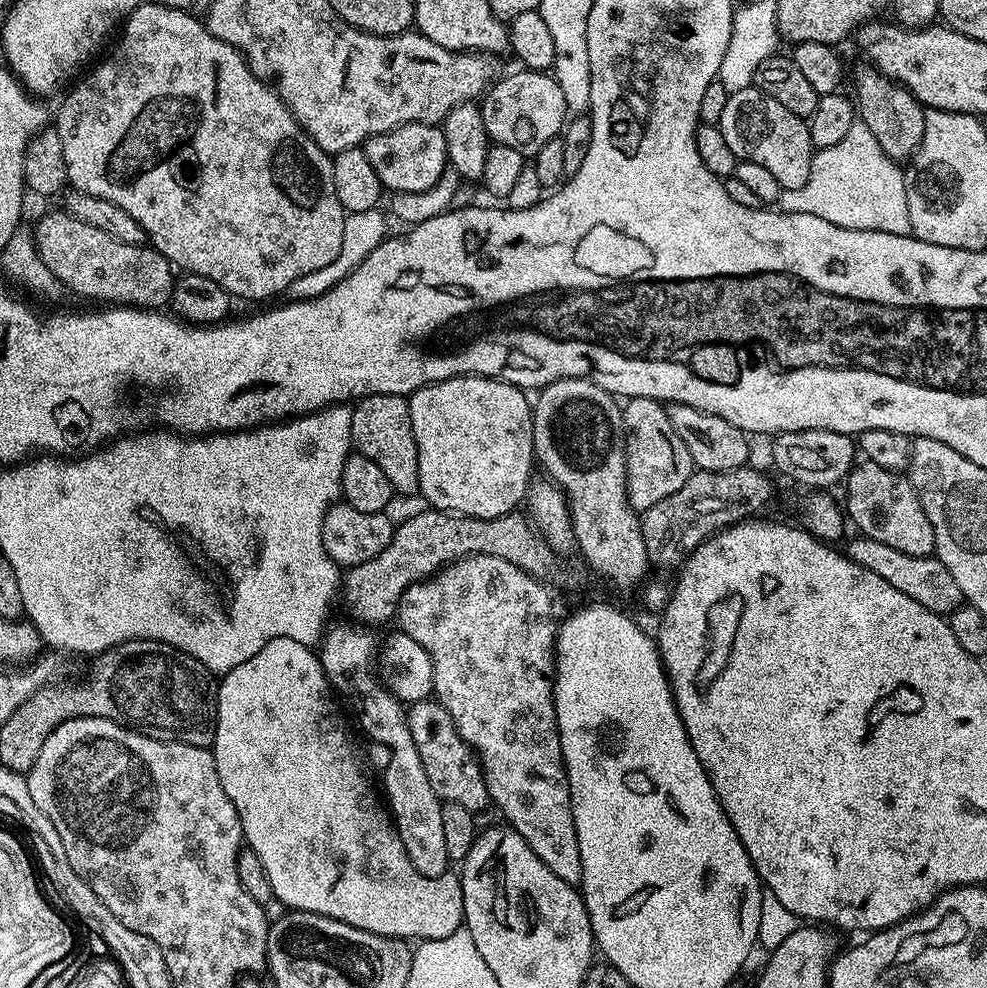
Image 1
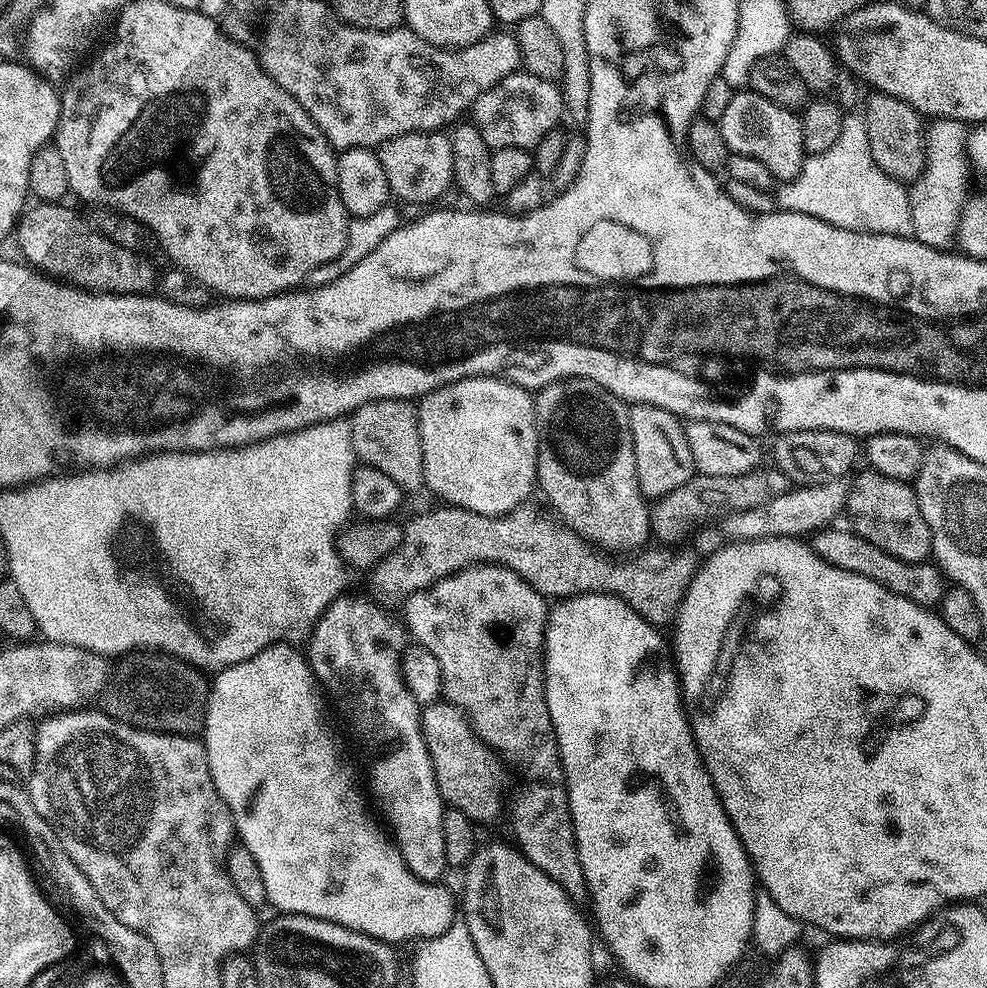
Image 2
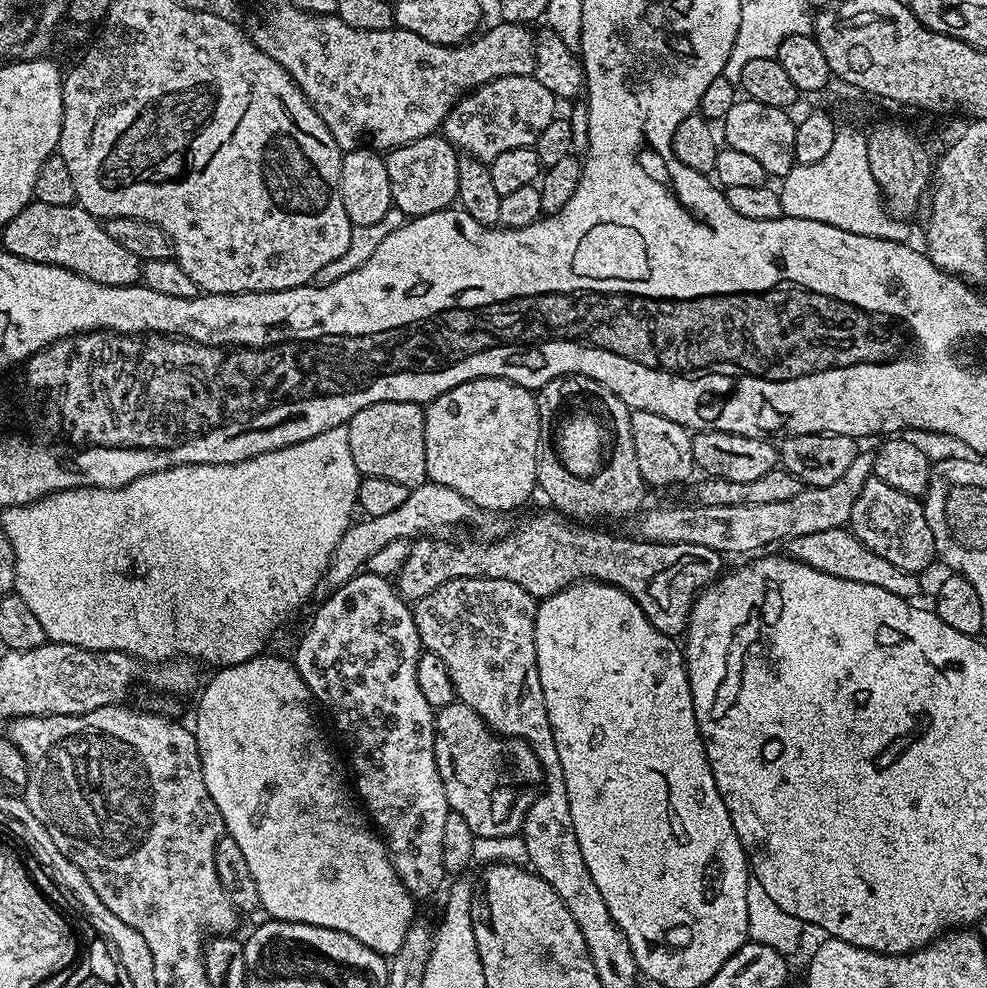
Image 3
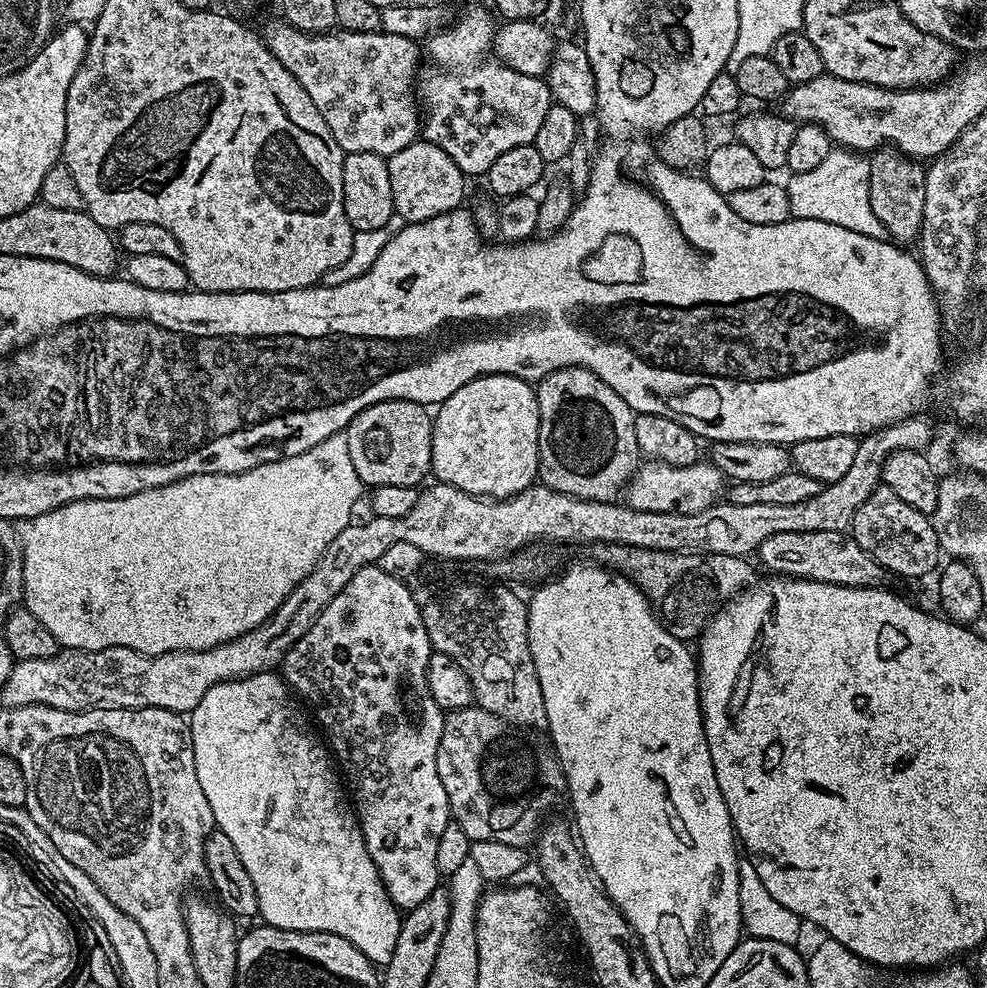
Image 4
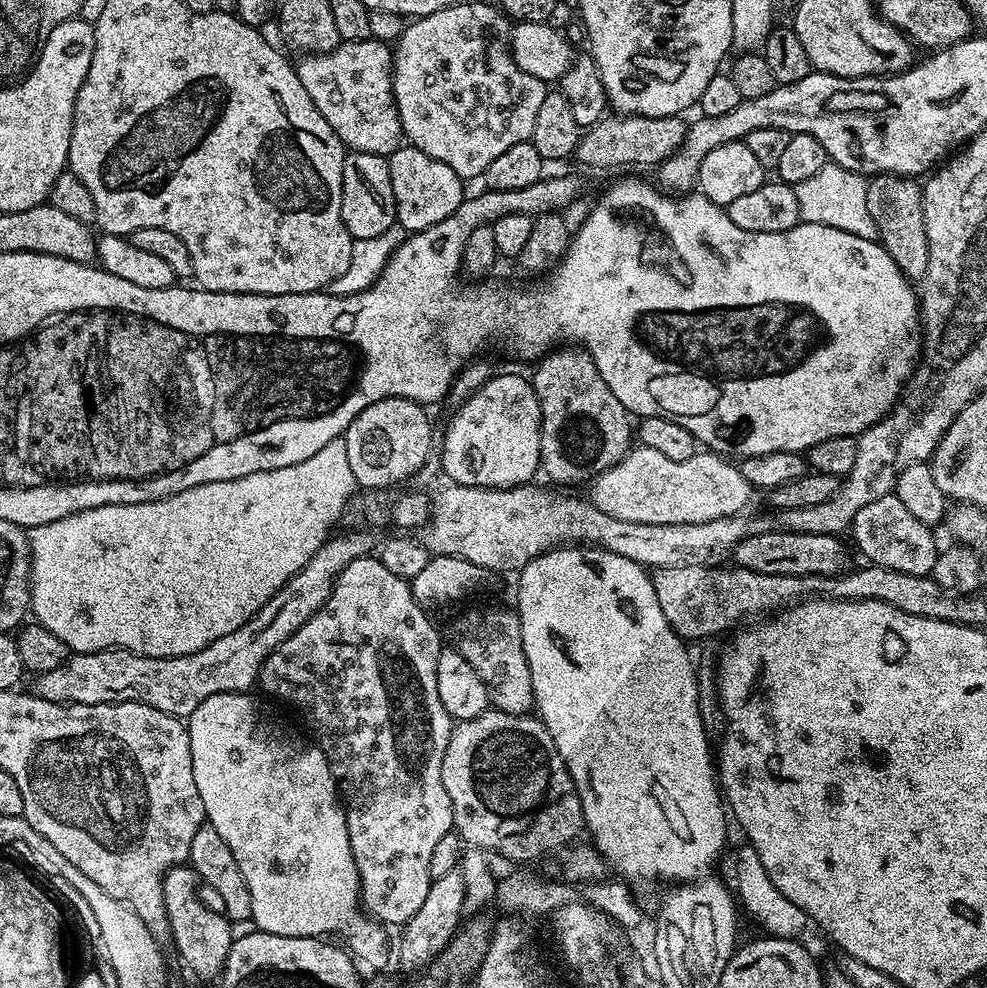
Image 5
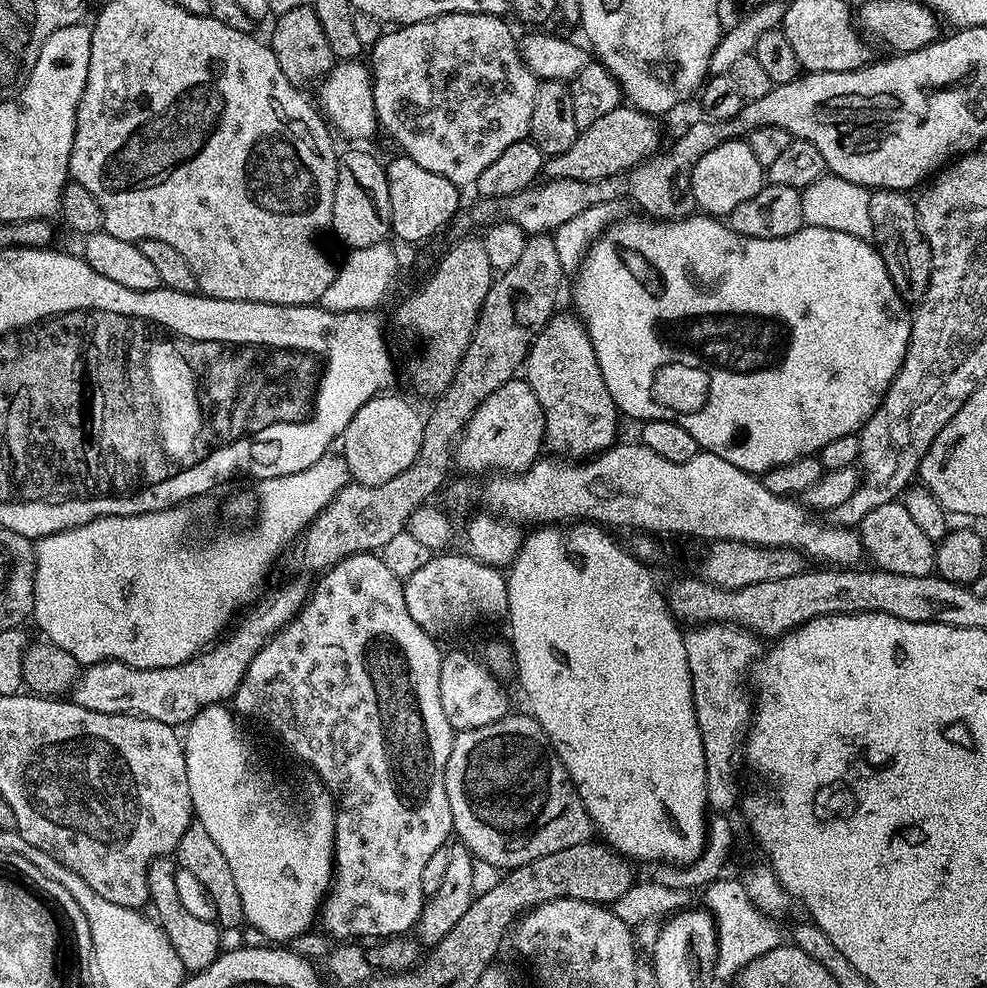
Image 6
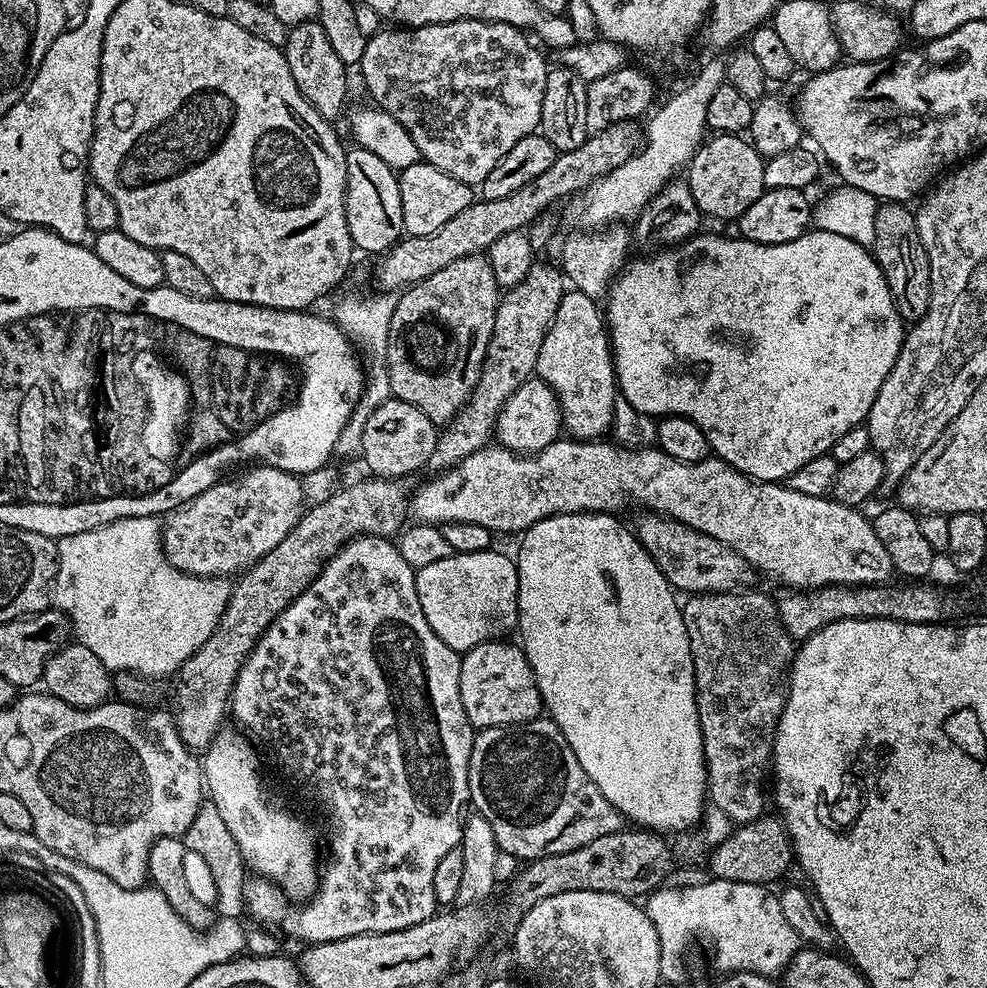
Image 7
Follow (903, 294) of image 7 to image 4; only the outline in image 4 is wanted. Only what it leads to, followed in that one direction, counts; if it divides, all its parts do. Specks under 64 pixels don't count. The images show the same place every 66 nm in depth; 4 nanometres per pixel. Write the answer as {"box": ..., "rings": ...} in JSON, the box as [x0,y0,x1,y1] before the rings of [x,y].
{"box":[868,146,926,246],"rings":[[[891,146],[876,149],[868,160],[870,166],[870,210],[886,226],[897,245],[912,246],[919,241],[922,209],[926,207],[926,168],[919,160],[897,152]]]}

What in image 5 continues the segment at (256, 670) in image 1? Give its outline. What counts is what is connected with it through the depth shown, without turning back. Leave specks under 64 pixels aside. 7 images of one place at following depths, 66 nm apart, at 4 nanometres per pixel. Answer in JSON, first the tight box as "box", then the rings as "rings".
{"box":[186,692,390,969],"rings":[[[223,692],[214,694],[198,706],[186,717],[186,727],[190,738],[190,758],[194,766],[194,783],[198,785],[198,794],[202,794],[202,806],[207,823],[222,834],[222,842],[230,846],[230,854],[234,854],[234,862],[238,862],[238,870],[242,870],[242,878],[246,878],[246,886],[250,890],[250,910],[252,911],[251,923],[259,931],[270,934],[282,934],[283,936],[319,936],[321,938],[331,937],[331,932],[337,932],[339,939],[346,945],[347,951],[365,969],[384,968],[390,960],[390,944],[388,948],[388,936],[385,925],[379,920],[373,920],[362,907],[360,898],[360,875],[354,862],[354,854],[350,846],[350,834],[348,833],[348,813],[344,811],[342,797],[338,791],[336,779],[324,757],[324,751],[316,747],[315,743],[303,744],[292,736],[279,736],[272,732],[272,728],[260,717],[260,708],[256,700],[248,692]]]}

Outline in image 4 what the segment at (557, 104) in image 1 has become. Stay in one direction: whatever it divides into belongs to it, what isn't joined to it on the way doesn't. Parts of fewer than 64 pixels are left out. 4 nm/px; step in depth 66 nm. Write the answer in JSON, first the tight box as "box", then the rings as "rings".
{"box":[418,4,554,178],"rings":[[[472,4],[460,16],[464,24],[480,20],[480,37],[476,41],[460,40],[444,48],[443,31],[429,35],[426,63],[418,72],[423,139],[446,150],[446,154],[454,158],[458,170],[468,178],[483,177],[506,150],[535,144],[546,110],[554,103],[547,79],[518,74],[518,70],[510,70],[510,66],[496,59],[492,38],[498,20],[489,12],[484,12],[480,4]]]}

